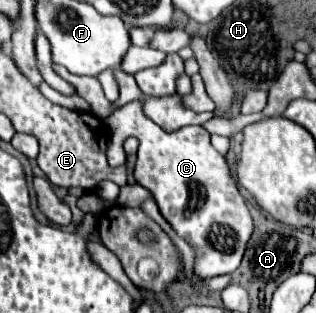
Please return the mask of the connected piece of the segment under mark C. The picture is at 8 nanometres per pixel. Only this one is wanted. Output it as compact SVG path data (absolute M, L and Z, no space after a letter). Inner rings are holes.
M138 101L120 107L106 117L104 123L110 133L130 133L138 137L140 147L134 179L152 193L162 217L176 235L198 249L194 275L198 279L210 279L236 271L254 225L236 181L230 177L226 159L210 143L210 133L198 125L166 133L144 115Z

